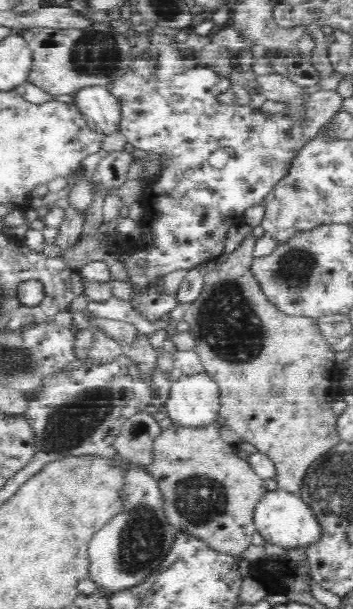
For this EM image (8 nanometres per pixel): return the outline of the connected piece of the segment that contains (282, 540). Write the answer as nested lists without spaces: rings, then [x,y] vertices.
[[[281,491],[268,492],[254,512],[254,522],[260,536],[272,546],[280,546],[284,550],[306,550],[317,545],[324,536],[321,522],[298,494]]]

